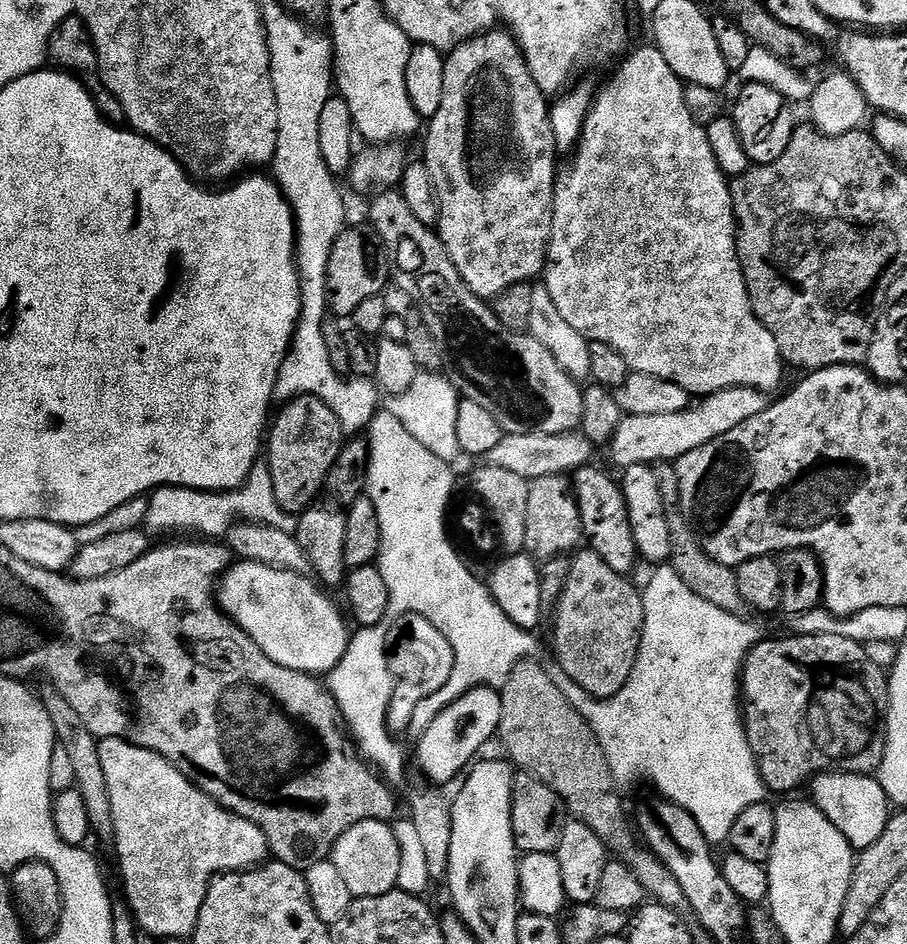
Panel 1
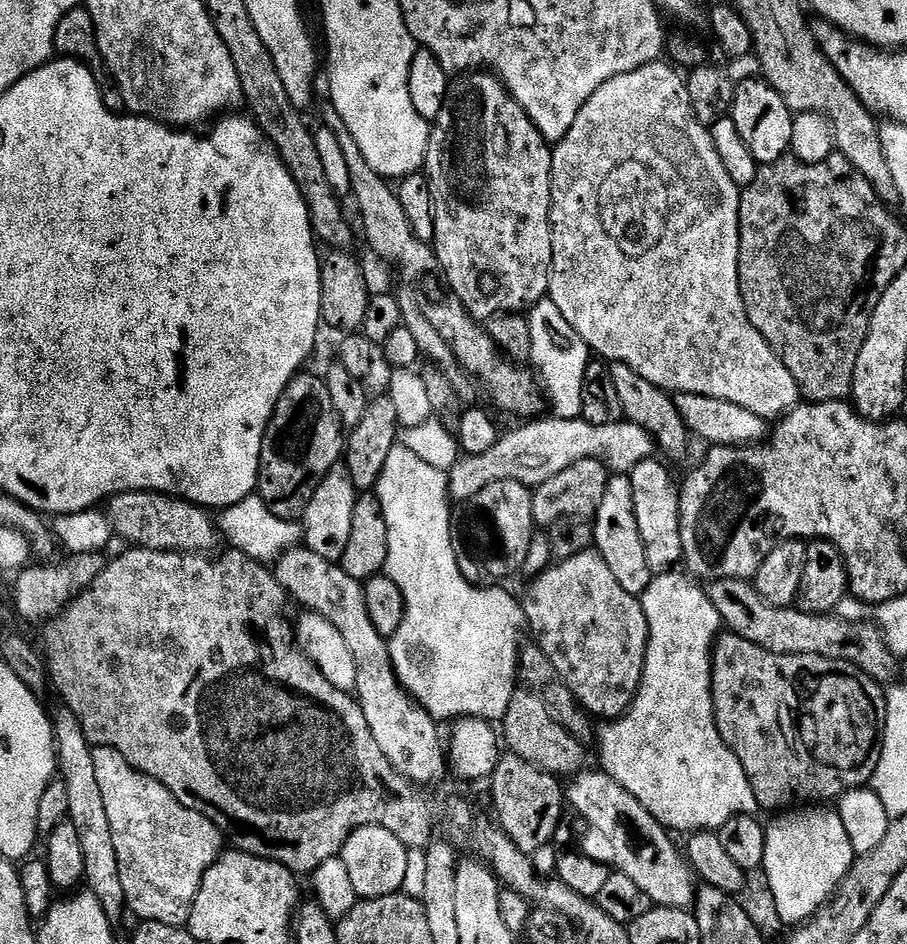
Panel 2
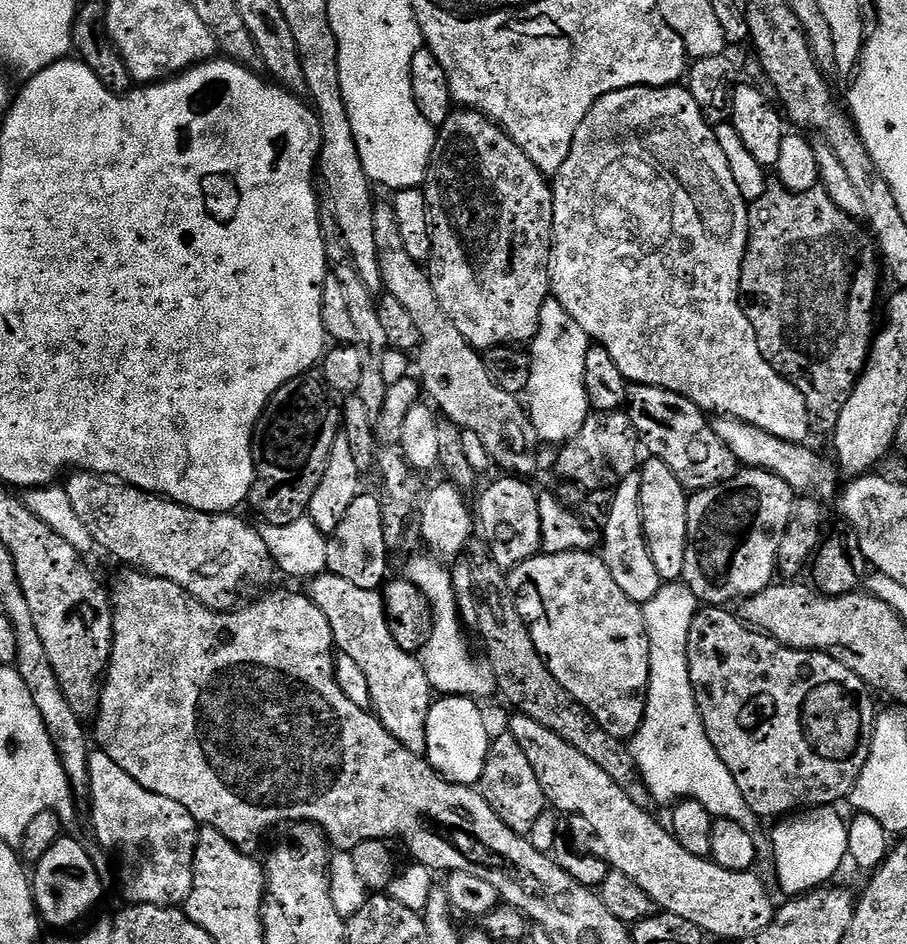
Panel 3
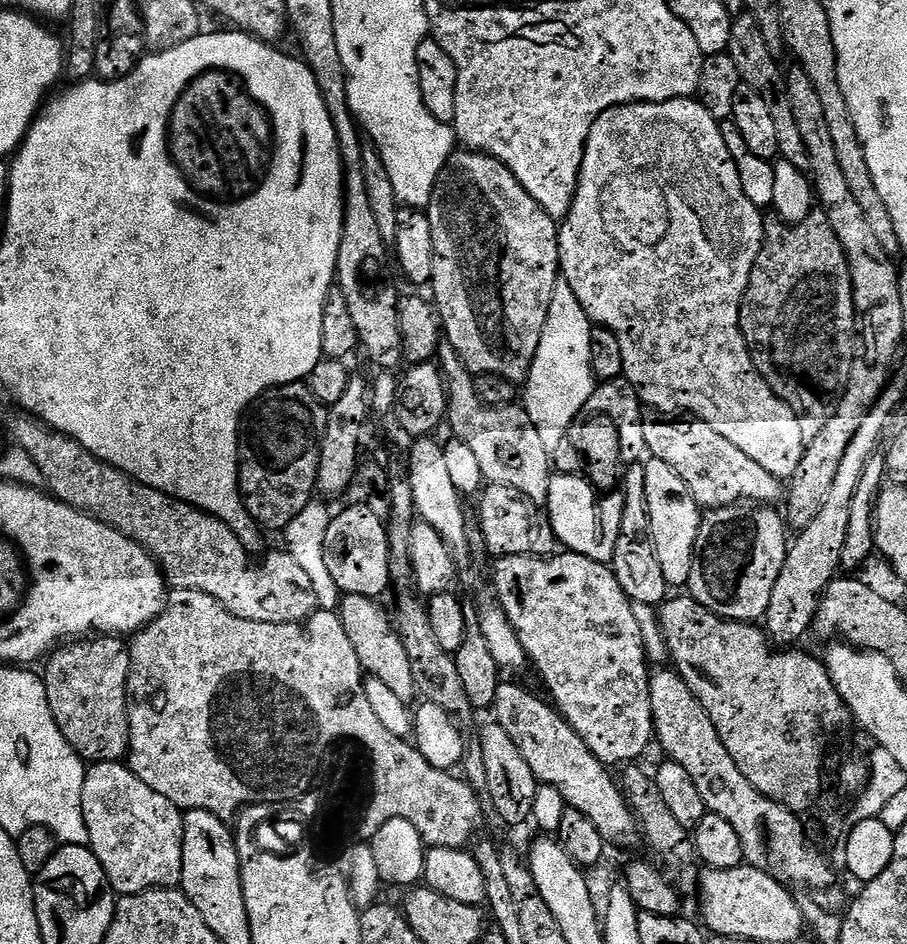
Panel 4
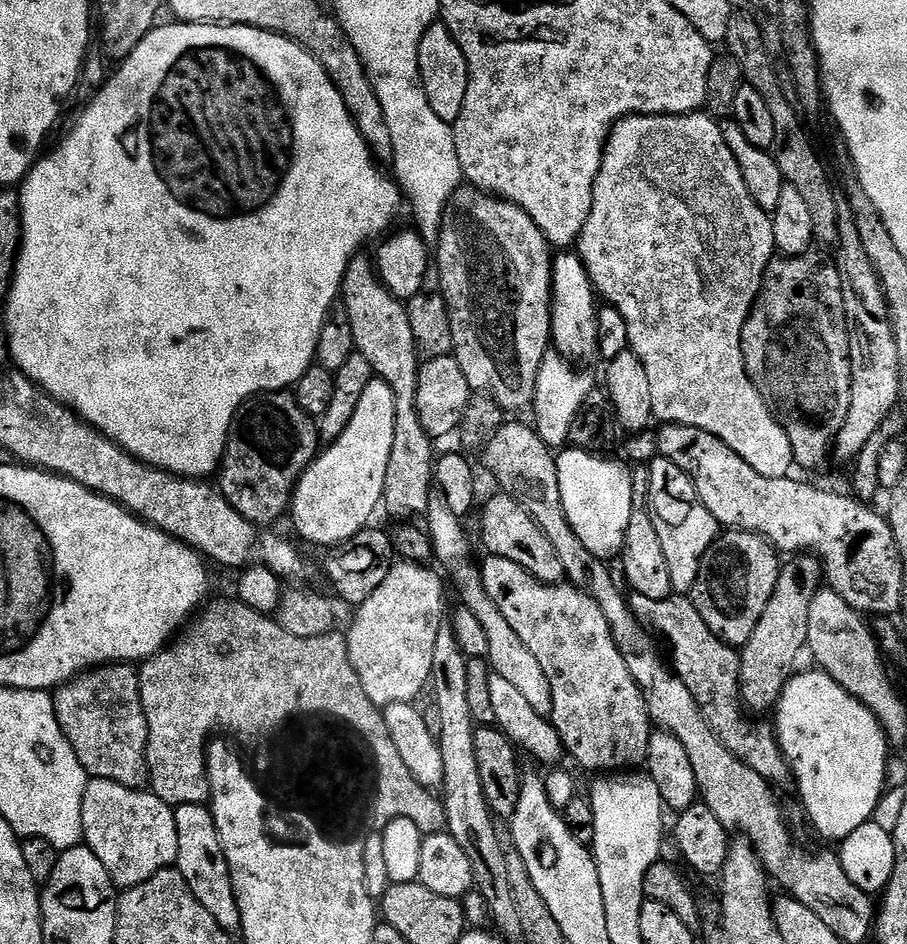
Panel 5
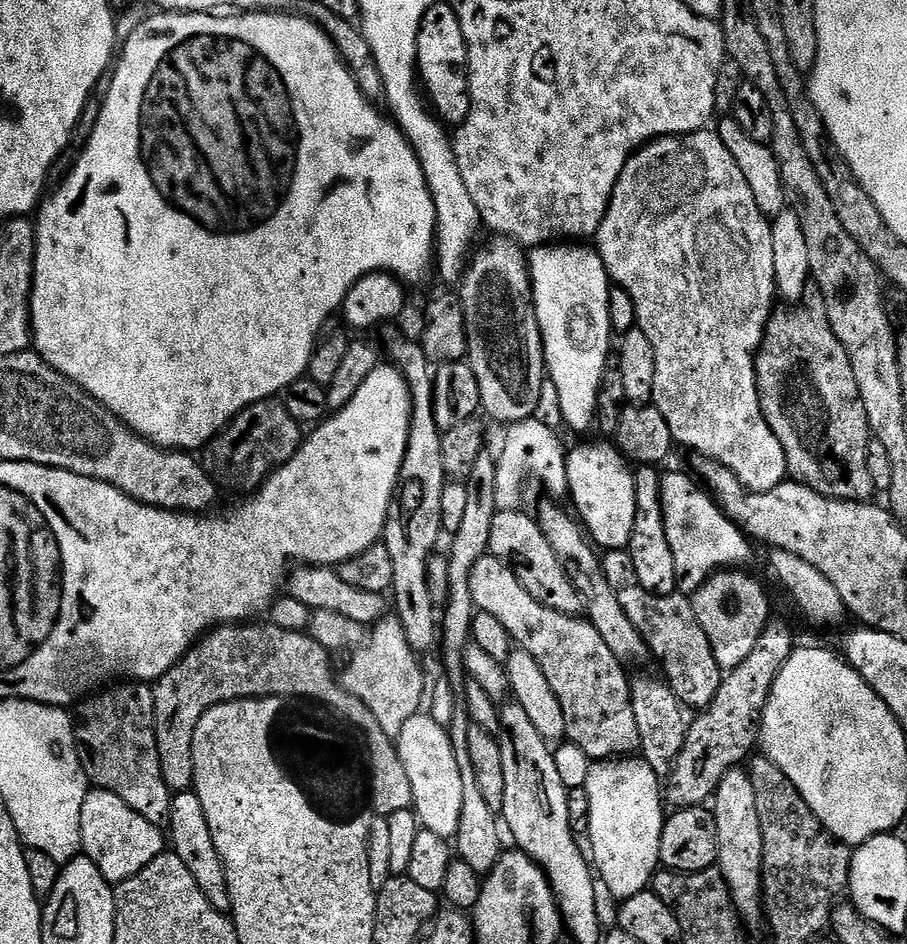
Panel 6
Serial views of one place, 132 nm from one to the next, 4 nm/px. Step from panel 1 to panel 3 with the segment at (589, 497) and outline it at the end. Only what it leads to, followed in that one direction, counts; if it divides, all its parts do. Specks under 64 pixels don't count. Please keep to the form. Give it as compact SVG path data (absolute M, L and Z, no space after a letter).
M639 471L631 472L619 477L616 493L612 496L612 505L608 508L608 517L604 520L604 536L602 532L602 558L614 574L614 582L618 582L622 594L634 603L644 605L658 594L662 581L658 569L654 567L654 558L650 558L648 540L644 536L644 523L642 522L642 478Z

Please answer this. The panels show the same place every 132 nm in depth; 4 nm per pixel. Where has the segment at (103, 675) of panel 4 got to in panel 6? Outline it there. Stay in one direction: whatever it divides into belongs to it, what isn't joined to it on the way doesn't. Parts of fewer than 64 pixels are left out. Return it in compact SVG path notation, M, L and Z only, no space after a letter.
M144 682L105 687L80 701L74 712L74 727L80 765L88 775L89 785L118 794L146 822L167 829L174 794L166 786L166 778L162 778L152 688Z

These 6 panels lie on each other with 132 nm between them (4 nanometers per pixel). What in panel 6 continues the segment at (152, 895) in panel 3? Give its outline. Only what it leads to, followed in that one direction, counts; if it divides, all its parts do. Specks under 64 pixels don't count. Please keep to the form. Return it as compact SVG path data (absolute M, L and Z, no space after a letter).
M97 787L89 790L86 802L82 802L80 833L83 855L89 856L96 863L98 870L102 870L102 874L113 886L134 878L138 870L150 866L150 862L154 862L154 858L166 850L166 836L158 826L146 822L142 814L130 810L130 806L126 806L118 794L110 794Z

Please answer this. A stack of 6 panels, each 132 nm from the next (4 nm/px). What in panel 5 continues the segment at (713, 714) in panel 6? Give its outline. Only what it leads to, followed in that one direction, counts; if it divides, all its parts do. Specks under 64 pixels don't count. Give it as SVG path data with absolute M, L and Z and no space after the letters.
M796 554L783 561L778 574L778 586L774 586L774 594L770 594L770 602L766 602L766 610L762 618L758 618L758 626L754 626L754 634L739 649L740 653L740 703L749 713L768 712L775 709L780 700L782 690L794 675L792 667L796 659L808 647L808 631L810 630L810 602L814 602L814 594L822 587L822 565L811 554Z

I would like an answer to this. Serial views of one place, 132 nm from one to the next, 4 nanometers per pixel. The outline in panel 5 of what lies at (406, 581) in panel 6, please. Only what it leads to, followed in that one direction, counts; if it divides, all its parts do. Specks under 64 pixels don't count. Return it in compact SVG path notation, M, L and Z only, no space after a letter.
M357 254L348 261L340 296L342 306L348 311L350 330L354 330L357 352L370 362L373 377L386 382L394 393L394 446L390 450L390 466L386 466L383 511L397 516L395 519L400 522L416 518L412 516L423 517L428 503L434 499L434 440L422 430L422 422L418 419L416 398L422 357L416 351L405 301L392 297L376 275L375 263L369 257L367 260L364 254Z

